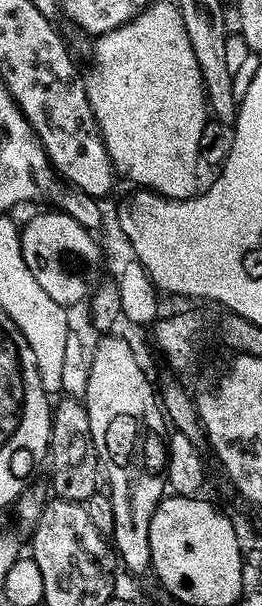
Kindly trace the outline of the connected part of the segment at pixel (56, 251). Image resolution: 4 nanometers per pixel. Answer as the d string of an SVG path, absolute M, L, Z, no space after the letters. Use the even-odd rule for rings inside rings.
M52 213L37 214L26 226L20 227L21 255L43 292L60 306L72 308L76 302L84 303L90 297L91 287L98 281L97 273L101 270L101 250L93 239L96 237L82 224L65 213Z

